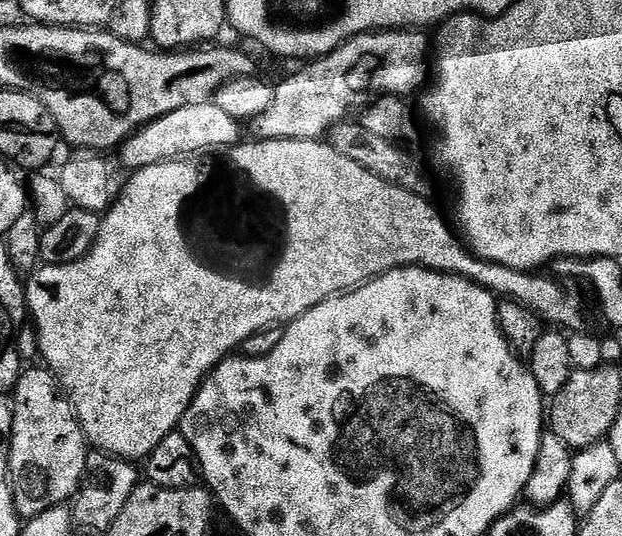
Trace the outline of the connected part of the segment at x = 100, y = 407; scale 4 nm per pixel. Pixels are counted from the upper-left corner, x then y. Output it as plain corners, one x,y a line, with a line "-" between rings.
260,139
250,142
240,141
234,147
226,148
216,155
207,153
202,157
170,159
134,172
130,176
131,180
124,187
122,184
117,198
102,216
95,244
91,246
88,255
72,263
40,266
26,280
25,307
29,312
29,319
31,315
30,322
35,328
35,338
39,341
42,362
48,363
44,364
55,376
71,406
75,408
79,428
92,448
113,455
117,459
146,460
147,455
153,453
153,449
157,449
157,445
161,445
161,441
165,441
165,437
169,437
169,433
178,428
179,422
183,420
183,414
187,412
193,397
199,391
200,383
207,378
207,374
215,370
222,359
238,352
245,340
253,337
253,333
266,327
291,323
309,309
313,309
313,305
331,299
335,295
341,295
344,291
360,287
367,280
384,275
395,267
421,266
446,275
459,275
462,279
473,281
478,287
484,287
496,297
506,297
510,302
520,303
522,307
539,316
544,324
554,325
571,333
578,332
582,328
579,326
583,323
583,315
579,312
578,305
559,288
562,286
554,278
546,274
543,276
543,273
518,271
509,269
505,265
487,263
484,259
478,259
460,242
456,232
454,230
451,232
447,228
446,221
435,212
433,204
423,200
425,198
422,194
406,191
395,183
381,181
381,177
373,177
369,169
361,169
357,161
349,161
349,157
341,157
341,153
337,153
337,149
333,149
326,141

